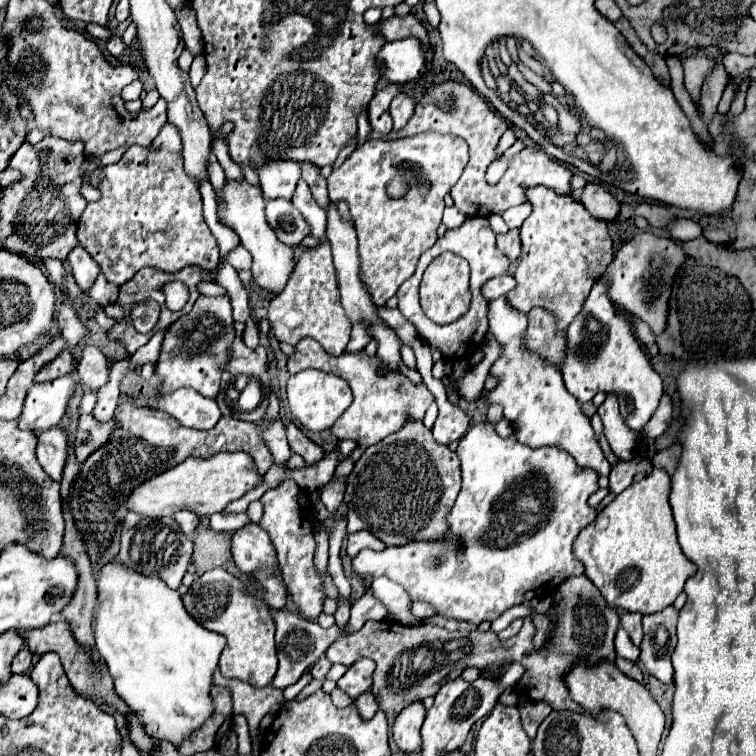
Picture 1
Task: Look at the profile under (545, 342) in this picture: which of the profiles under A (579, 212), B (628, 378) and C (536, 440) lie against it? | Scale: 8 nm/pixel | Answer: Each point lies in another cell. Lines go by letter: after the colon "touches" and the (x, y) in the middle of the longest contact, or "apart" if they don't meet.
A: touches (552, 312)
B: touches (565, 349)
C: touches (535, 353)

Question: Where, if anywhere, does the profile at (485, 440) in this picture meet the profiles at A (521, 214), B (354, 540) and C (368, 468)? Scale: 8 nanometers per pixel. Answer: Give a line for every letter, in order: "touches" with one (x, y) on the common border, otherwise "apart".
A: apart
B: touches (369, 548)
C: touches (447, 514)

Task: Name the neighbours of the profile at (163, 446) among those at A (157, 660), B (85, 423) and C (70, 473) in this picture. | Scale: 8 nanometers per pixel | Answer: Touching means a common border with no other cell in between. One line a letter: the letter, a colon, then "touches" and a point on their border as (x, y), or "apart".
A: touches (104, 565)
B: touches (103, 444)
C: touches (73, 482)

